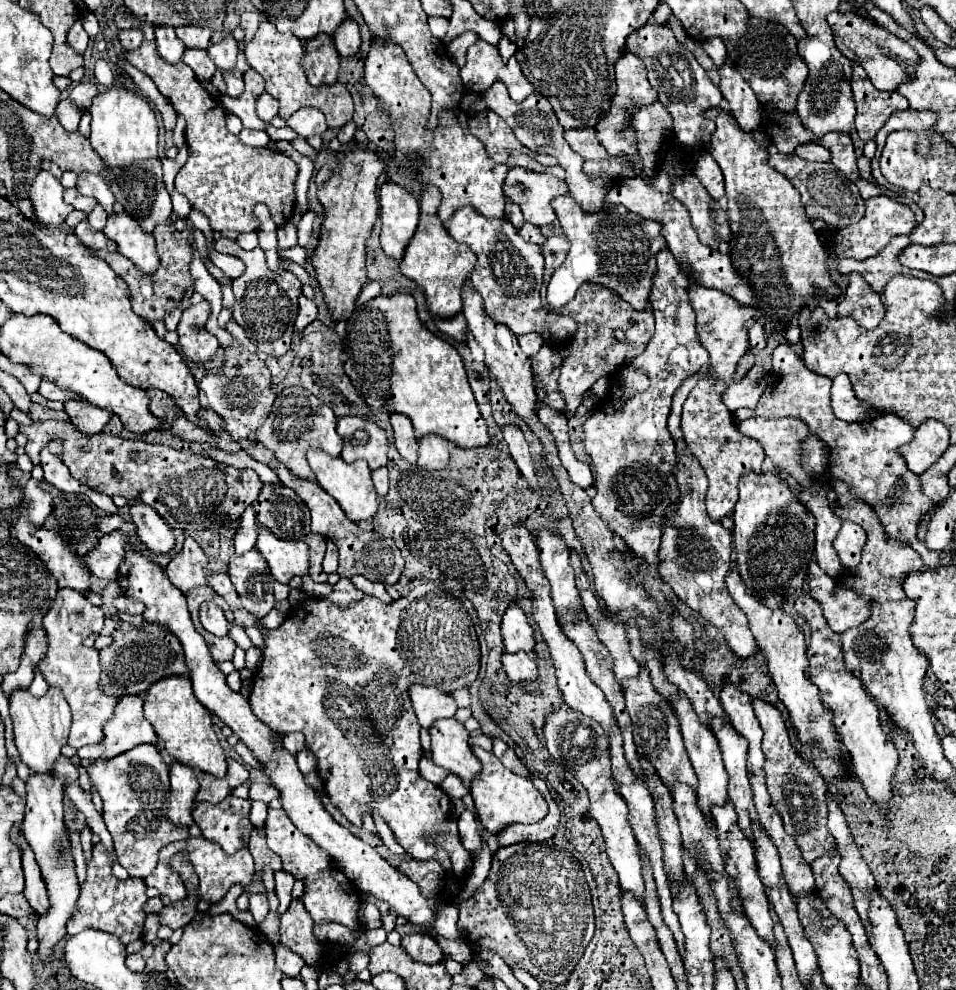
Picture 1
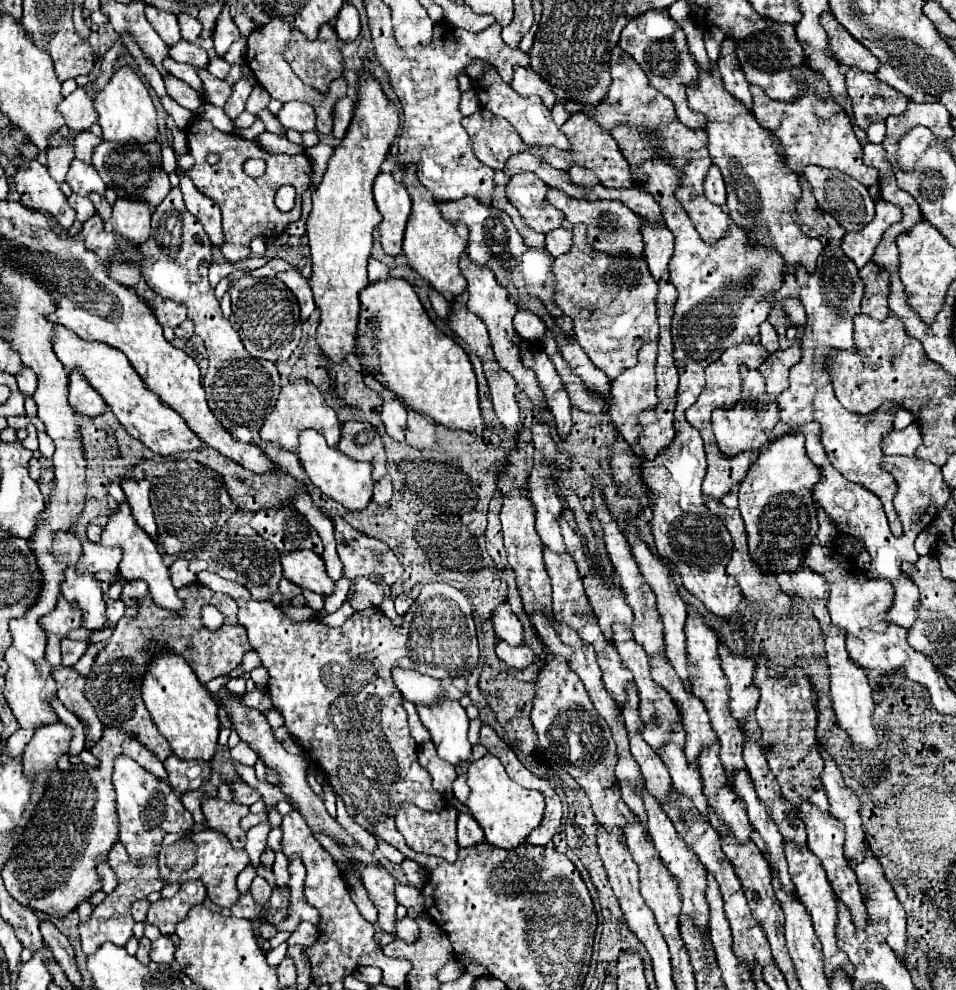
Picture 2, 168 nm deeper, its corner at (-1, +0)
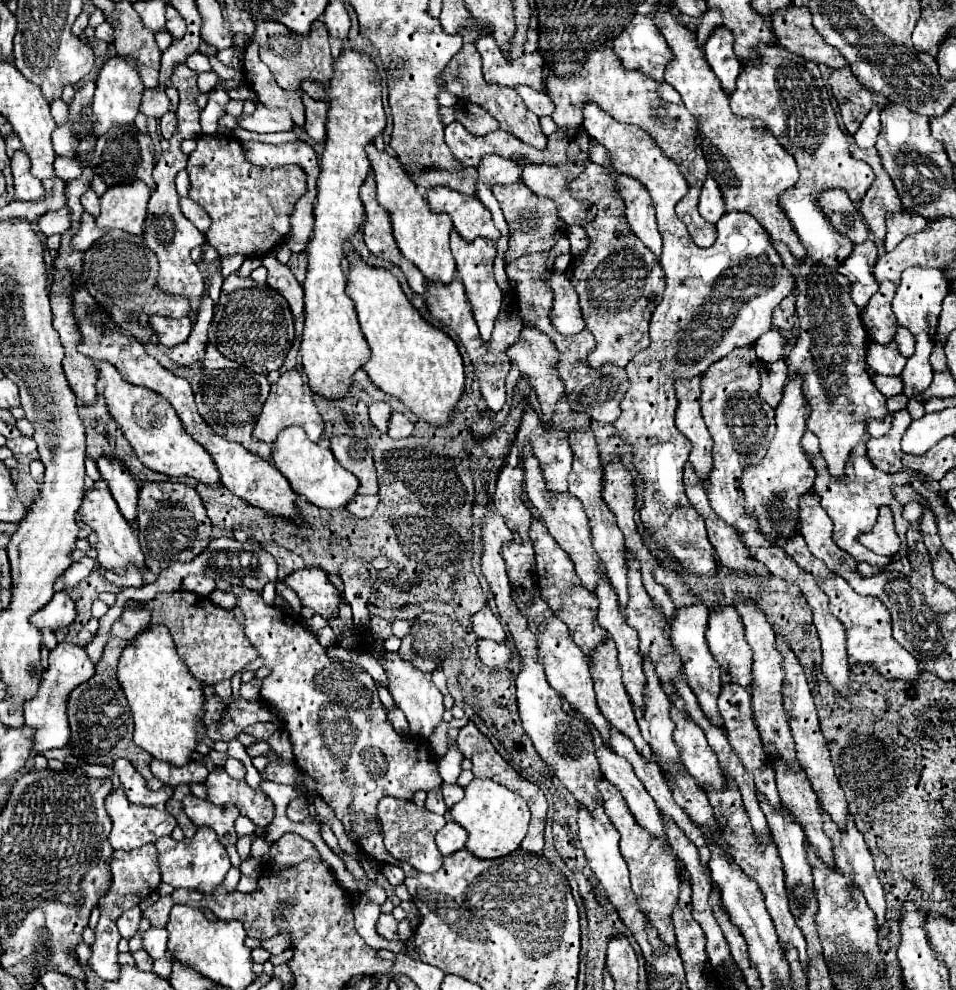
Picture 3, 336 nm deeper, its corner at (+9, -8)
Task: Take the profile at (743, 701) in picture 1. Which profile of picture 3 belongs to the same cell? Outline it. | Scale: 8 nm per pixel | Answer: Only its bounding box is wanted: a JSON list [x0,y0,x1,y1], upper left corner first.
[707,607,751,687]

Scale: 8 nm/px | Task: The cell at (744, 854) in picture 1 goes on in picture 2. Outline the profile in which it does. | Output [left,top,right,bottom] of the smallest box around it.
[699,743,753,843]

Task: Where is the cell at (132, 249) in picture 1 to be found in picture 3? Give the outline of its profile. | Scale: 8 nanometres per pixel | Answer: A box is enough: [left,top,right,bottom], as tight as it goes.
[95,179,151,235]

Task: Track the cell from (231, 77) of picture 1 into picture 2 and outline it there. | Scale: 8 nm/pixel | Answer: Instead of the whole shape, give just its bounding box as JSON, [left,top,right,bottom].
[207,57,231,79]

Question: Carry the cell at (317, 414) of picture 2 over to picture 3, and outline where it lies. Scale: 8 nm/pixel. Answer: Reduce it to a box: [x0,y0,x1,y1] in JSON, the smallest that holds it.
[253,373,323,443]

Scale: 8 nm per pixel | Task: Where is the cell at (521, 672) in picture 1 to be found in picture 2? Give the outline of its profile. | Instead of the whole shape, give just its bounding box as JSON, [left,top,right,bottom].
[497,643,533,669]

